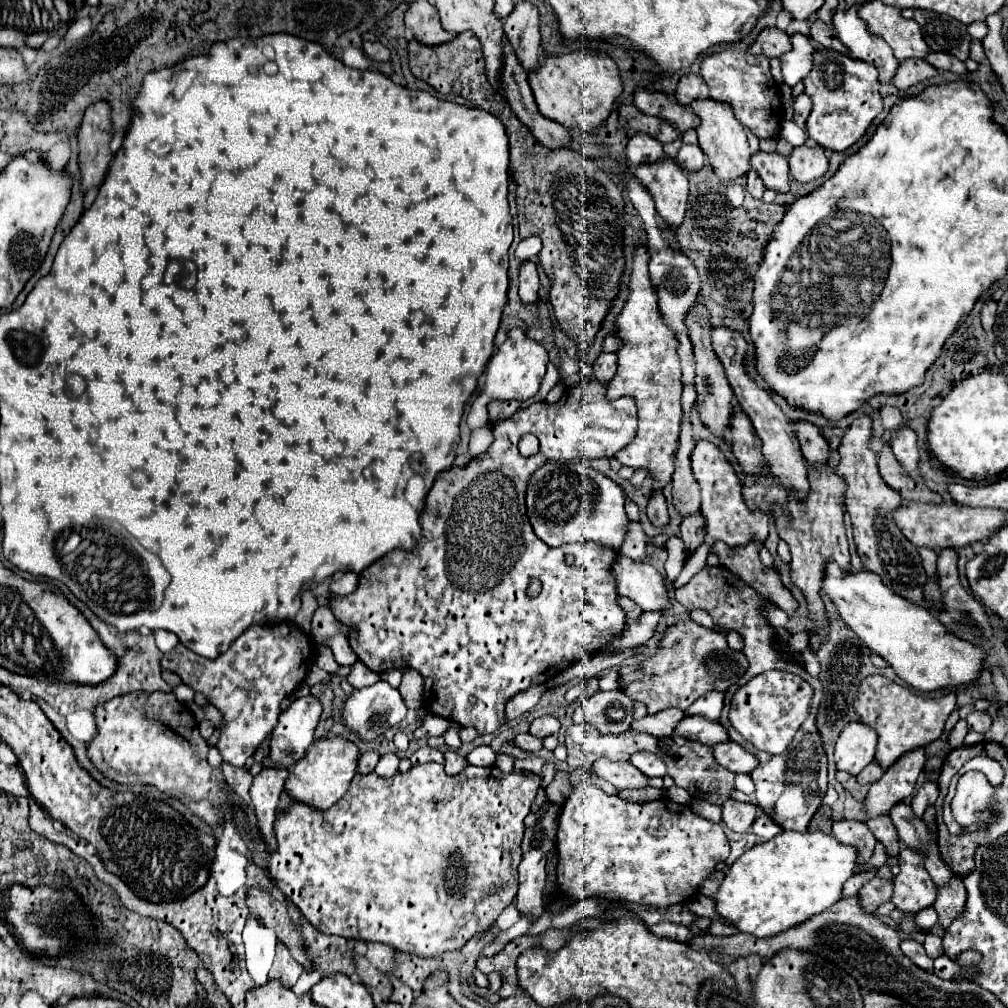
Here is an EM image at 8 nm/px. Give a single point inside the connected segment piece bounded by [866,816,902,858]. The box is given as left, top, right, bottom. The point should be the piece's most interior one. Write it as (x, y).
(882, 828)

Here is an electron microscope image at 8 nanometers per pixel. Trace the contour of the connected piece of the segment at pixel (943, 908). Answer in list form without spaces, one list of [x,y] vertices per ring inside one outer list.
[[[952,876],[946,884],[938,888],[938,896],[932,906],[938,912],[942,928],[948,928],[948,924],[952,924],[952,920],[964,910],[964,900],[966,900],[966,888],[960,876]]]

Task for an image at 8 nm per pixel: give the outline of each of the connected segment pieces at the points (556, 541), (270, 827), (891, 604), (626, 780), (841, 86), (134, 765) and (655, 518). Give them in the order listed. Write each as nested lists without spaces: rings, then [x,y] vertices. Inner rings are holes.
[[[546,462],[544,468],[538,468],[530,476],[526,486],[528,520],[534,534],[552,548],[568,542],[592,540],[620,550],[630,524],[624,500],[626,494],[616,482],[584,464]]]
[[[262,770],[250,788],[250,798],[254,804],[254,812],[258,818],[258,830],[266,844],[268,852],[276,850],[276,836],[274,836],[274,820],[276,820],[276,808],[278,798],[282,794],[284,782],[288,778],[288,772],[280,770]]]
[[[828,564],[824,592],[836,604],[848,628],[852,628],[872,652],[882,656],[908,686],[932,692],[952,686],[970,686],[978,680],[986,652],[958,636],[952,636],[938,618],[902,596],[896,596],[872,572],[864,570],[858,574],[844,574],[840,566]]]
[[[598,758],[592,764],[590,772],[604,778],[604,780],[608,780],[618,790],[646,788],[648,786],[648,778],[644,778],[642,772],[638,768],[634,768],[630,762],[612,762],[608,758]]]
[[[818,48],[814,56],[814,68],[804,78],[804,86],[804,92],[814,102],[812,112],[806,120],[808,136],[826,150],[844,152],[846,148],[856,144],[866,134],[872,120],[882,112],[882,98],[878,92],[880,82],[876,76],[876,68],[840,52]]]
[[[134,692],[128,696],[118,696],[116,700],[102,704],[94,712],[94,716],[98,722],[98,736],[88,744],[88,756],[106,778],[112,778],[114,782],[120,782],[120,784],[152,784],[164,794],[178,798],[196,816],[204,818],[210,826],[216,826],[218,822],[224,820],[226,792],[222,790],[222,784],[224,784],[222,770],[212,768],[206,762],[208,744],[200,736],[196,720],[184,718],[184,704],[180,704],[172,692],[170,694]]]
[[[654,492],[650,496],[650,502],[648,502],[648,508],[646,508],[646,514],[650,518],[650,522],[654,526],[666,526],[668,524],[668,512],[666,512],[666,500],[662,496],[662,492]]]

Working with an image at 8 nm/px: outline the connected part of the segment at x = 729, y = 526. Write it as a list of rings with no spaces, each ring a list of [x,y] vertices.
[[[700,440],[696,444],[696,448],[692,450],[692,472],[702,490],[702,516],[706,520],[706,534],[712,540],[722,540],[730,548],[746,546],[752,540],[762,544],[766,542],[768,520],[764,520],[764,516],[756,516],[756,512],[748,512],[742,498],[742,484],[714,444],[706,440]]]

